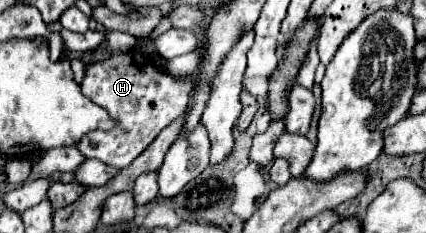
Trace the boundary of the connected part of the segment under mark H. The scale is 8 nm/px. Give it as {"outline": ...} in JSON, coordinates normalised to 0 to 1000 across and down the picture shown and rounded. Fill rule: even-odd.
{"outline":[[[298,219],[261,227],[237,262],[204,270],[190,391],[218,442],[246,459],[256,494],[279,519],[279,545],[265,562],[214,562],[200,597],[190,597],[181,639],[204,682],[228,682],[270,725],[293,725],[331,665],[331,648],[340,648],[340,631],[350,631],[350,614],[359,614],[378,554],[439,476],[453,373],[444,330],[415,339],[345,262],[326,219]]]}

